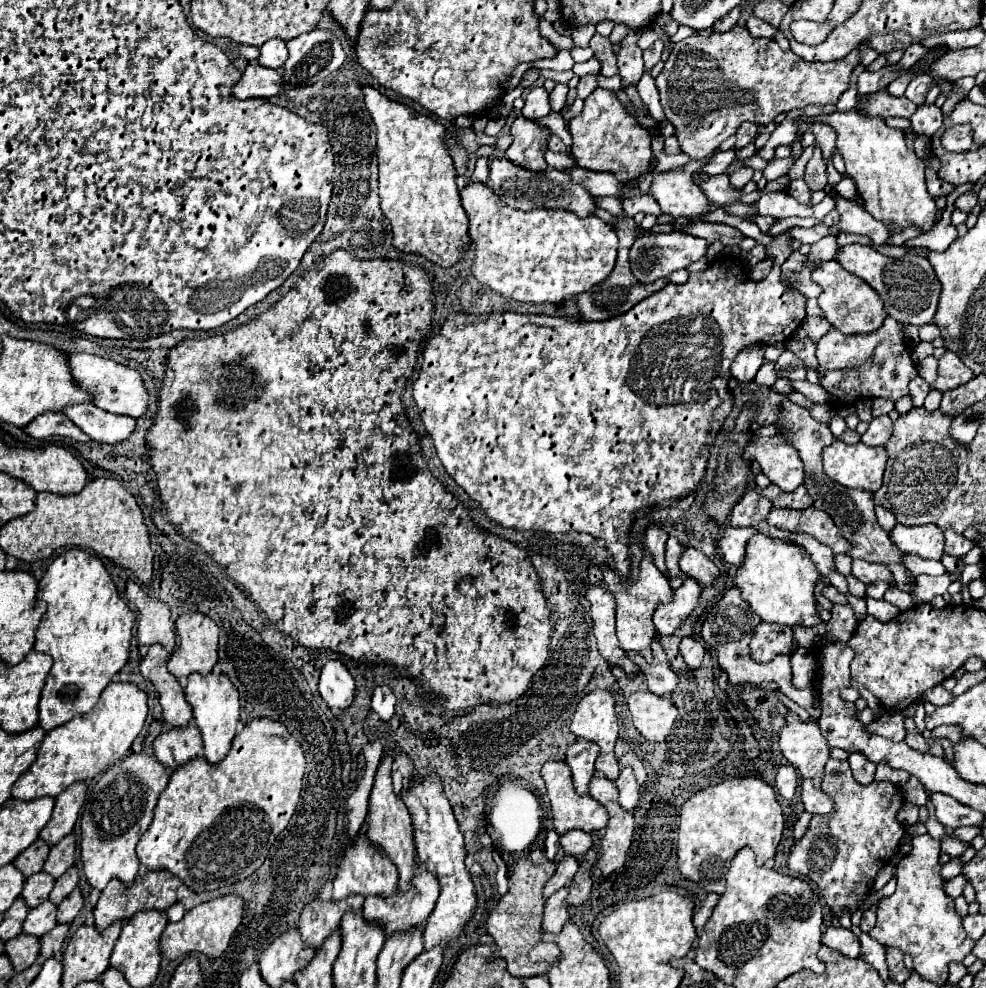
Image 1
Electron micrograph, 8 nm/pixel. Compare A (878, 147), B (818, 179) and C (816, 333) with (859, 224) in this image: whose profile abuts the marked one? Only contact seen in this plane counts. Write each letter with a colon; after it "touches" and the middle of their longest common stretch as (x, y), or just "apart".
A: touches (875, 217)
B: apart
C: apart

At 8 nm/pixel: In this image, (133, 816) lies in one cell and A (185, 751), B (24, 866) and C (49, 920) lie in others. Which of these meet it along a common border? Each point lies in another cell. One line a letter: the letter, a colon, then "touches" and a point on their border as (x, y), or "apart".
A: touches (159, 760)
B: apart
C: apart

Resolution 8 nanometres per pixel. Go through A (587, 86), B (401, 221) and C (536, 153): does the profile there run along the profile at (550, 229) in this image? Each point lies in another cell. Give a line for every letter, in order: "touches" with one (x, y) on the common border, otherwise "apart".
A: apart
B: touches (466, 216)
C: apart

